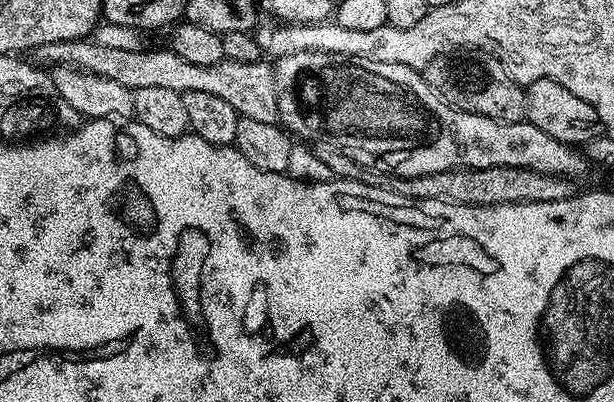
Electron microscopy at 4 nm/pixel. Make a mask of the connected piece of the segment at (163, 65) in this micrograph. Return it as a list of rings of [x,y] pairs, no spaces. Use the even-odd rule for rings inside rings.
[[[90,38],[53,41],[49,45],[41,45],[35,48],[33,59],[39,65],[51,63],[55,67],[72,67],[78,71],[109,77],[109,81],[117,81],[117,85],[125,85],[131,92],[154,85],[180,93],[214,93],[216,97],[221,97],[221,101],[233,105],[235,112],[244,119],[273,123],[279,118],[275,68],[267,61],[246,63],[223,58],[213,65],[193,65],[170,49],[109,49],[108,46],[93,43]]]

